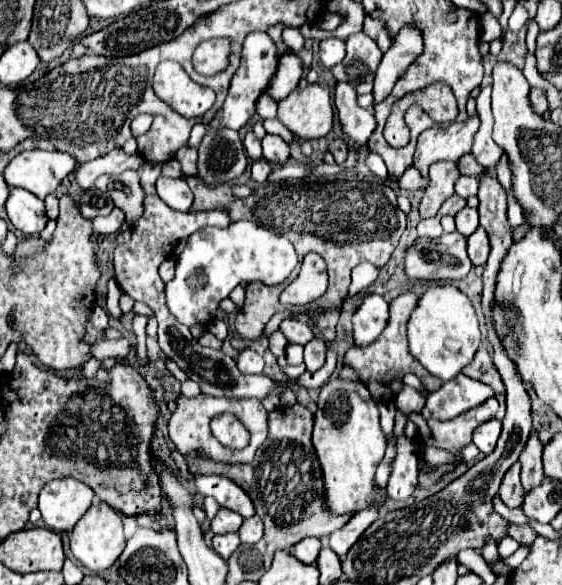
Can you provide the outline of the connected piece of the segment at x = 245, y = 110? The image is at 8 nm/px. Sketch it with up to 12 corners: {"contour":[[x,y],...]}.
{"contour":[[248,33],[212,127],[240,129],[278,69],[268,33]]}

